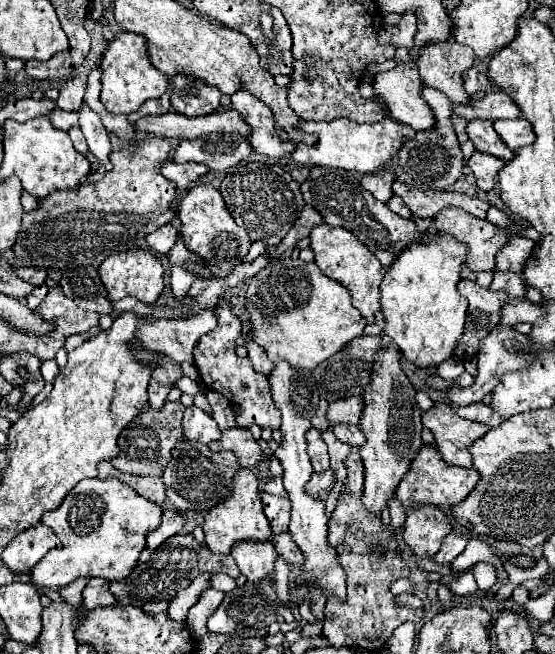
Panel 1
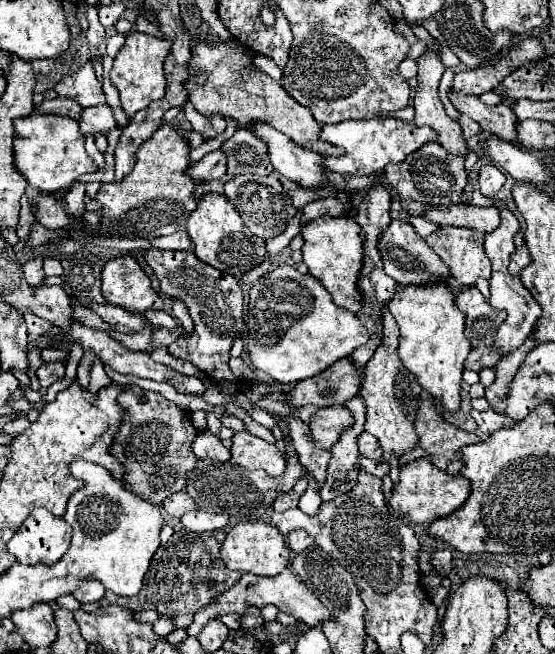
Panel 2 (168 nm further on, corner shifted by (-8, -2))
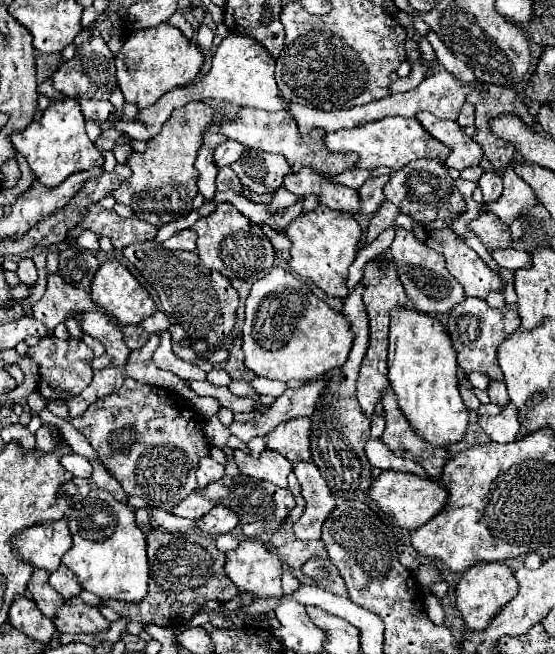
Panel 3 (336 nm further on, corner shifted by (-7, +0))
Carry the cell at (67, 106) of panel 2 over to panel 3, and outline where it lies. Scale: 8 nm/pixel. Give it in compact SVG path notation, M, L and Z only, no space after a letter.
M77 99L77 101L81 105L85 119L91 119L91 121L105 121L115 113L115 107L111 105L111 101L97 101L97 99Z

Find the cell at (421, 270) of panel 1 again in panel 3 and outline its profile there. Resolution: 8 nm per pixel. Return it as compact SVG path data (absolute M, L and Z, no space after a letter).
M393 309L391 311L391 327L389 327L389 355L387 355L387 377L393 393L397 395L397 405L409 421L411 429L433 447L449 447L451 443L459 443L467 431L467 409L461 401L457 389L457 353L449 341L447 329L441 325L437 317L427 317L415 309Z

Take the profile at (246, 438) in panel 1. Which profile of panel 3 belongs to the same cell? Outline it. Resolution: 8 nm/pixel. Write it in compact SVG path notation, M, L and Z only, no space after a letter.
M237 449L235 463L243 475L269 481L279 487L287 487L287 475L293 469L293 465L277 451L263 451L259 457L251 457L249 453L243 453Z

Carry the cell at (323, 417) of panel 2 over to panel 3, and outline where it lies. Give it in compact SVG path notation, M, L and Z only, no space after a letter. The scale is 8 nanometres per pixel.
M291 419L277 425L265 437L265 445L271 451L281 453L291 463L309 461L309 419Z

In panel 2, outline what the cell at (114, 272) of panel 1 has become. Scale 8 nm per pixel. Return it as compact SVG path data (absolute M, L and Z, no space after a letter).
M124 253L106 263L102 271L102 295L106 303L120 305L132 313L144 313L146 309L162 309L162 297L152 289L152 283L132 253Z

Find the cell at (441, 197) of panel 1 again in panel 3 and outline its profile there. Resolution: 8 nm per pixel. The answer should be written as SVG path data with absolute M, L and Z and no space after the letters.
M481 213L477 219L473 219L469 225L469 231L473 231L481 243L489 249L489 251L495 251L495 249L509 249L511 247L511 231L509 227L503 225L503 221L493 215L493 213Z

